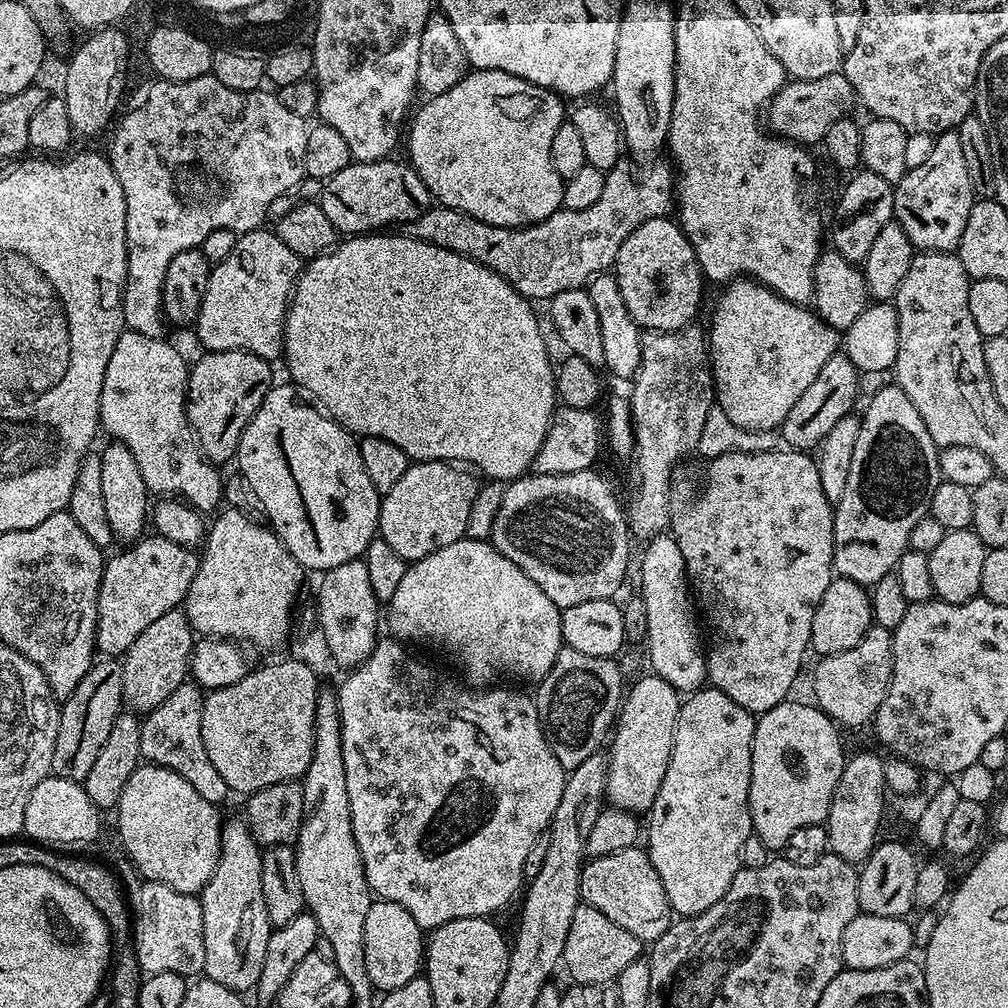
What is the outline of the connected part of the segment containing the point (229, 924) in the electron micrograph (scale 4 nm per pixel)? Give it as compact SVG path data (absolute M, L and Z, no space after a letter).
M223 821L220 829L220 857L214 874L198 894L202 906L202 934L206 946L203 975L222 982L241 994L255 989L262 962L266 959L266 942L273 927L262 902L262 848L252 837L248 821Z

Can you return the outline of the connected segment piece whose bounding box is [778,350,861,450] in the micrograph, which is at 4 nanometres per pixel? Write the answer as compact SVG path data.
M837 350L818 370L818 378L806 386L806 391L802 393L802 398L794 402L790 414L780 423L778 429L782 440L785 440L787 447L792 450L816 450L821 442L830 434L830 429L838 422L838 418L849 415L856 404L856 396L860 392L861 373L856 371L854 362L848 358L843 351Z

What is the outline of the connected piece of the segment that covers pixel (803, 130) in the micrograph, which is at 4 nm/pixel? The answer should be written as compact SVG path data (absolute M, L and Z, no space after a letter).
M843 71L835 72L814 80L790 80L776 92L769 105L770 118L774 121L775 133L793 143L802 146L813 146L821 143L826 130L834 122L843 119L852 108L855 109L856 99L853 87L845 78Z

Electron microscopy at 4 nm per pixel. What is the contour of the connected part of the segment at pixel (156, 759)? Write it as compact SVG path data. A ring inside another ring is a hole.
M186 682L162 702L153 712L143 717L140 729L142 730L141 757L147 763L157 764L163 768L174 770L174 774L182 774L206 802L220 806L223 800L230 796L228 787L218 774L218 769L210 763L206 755L206 746L202 746L202 706L205 693L199 684Z

